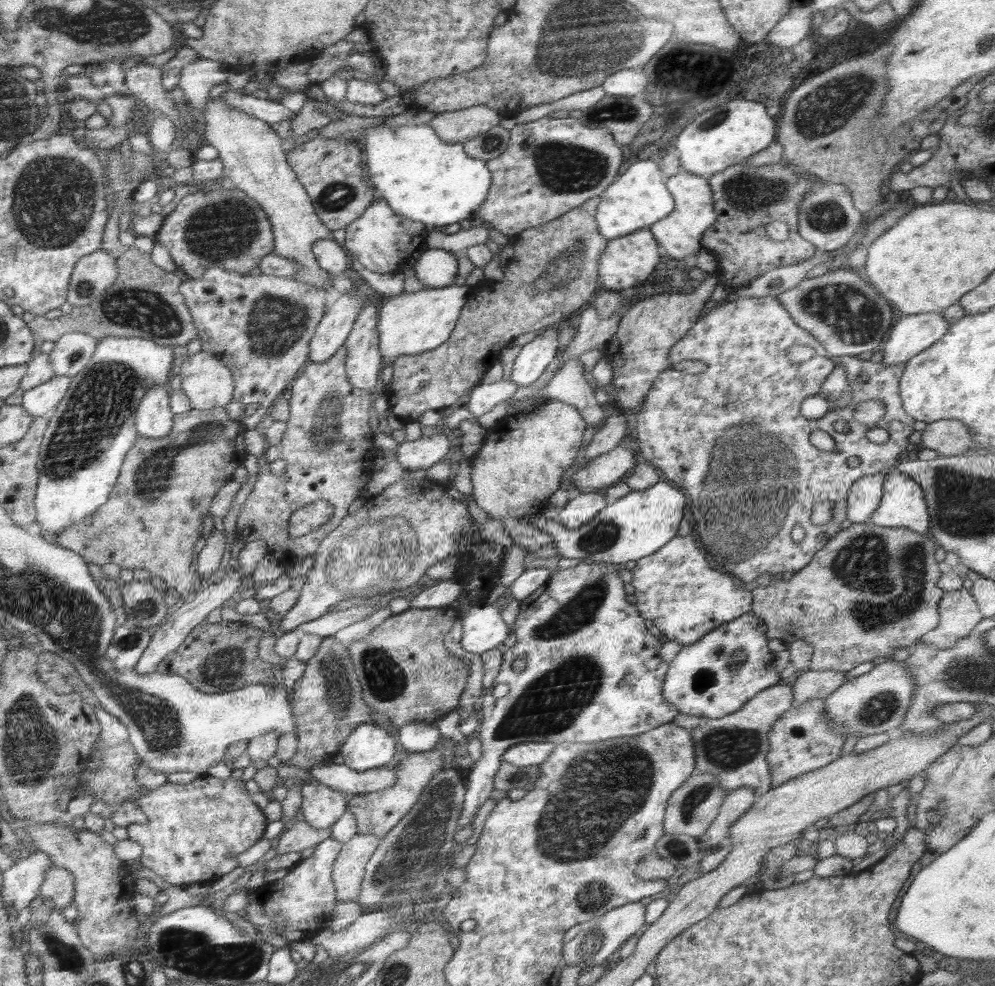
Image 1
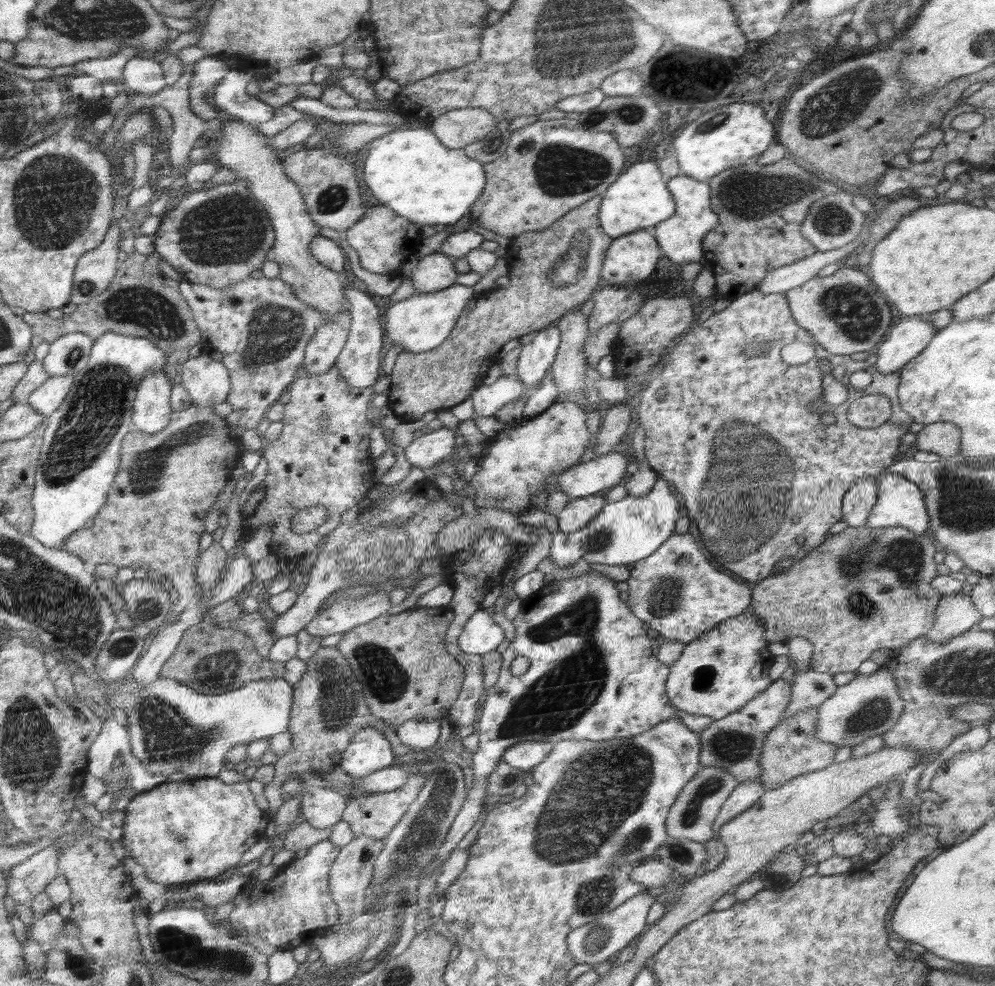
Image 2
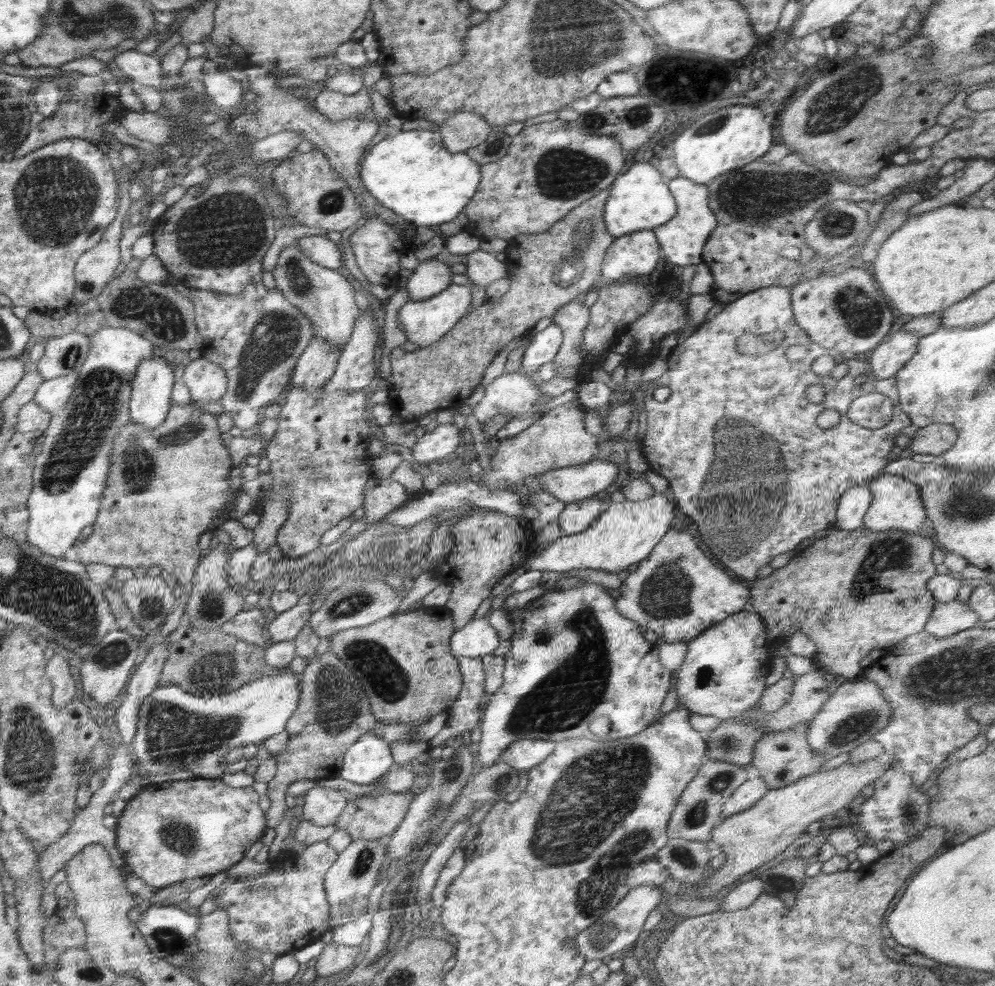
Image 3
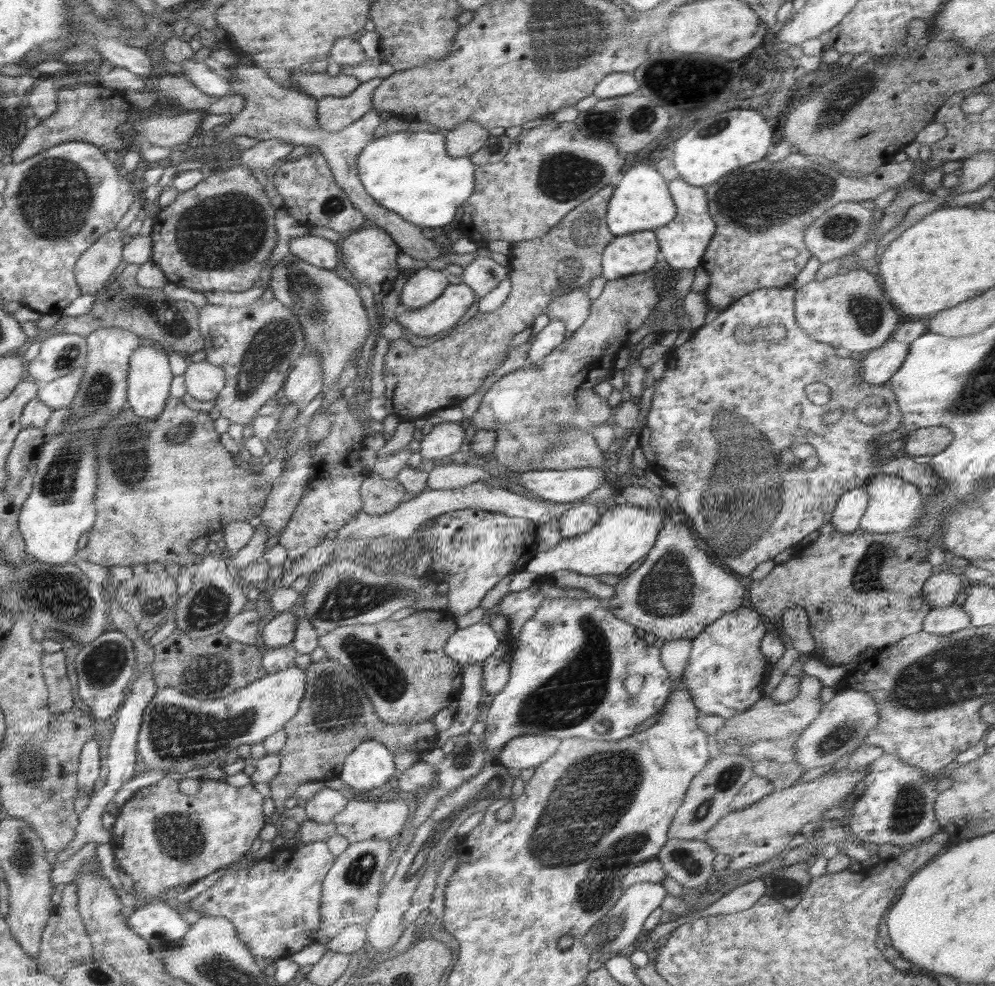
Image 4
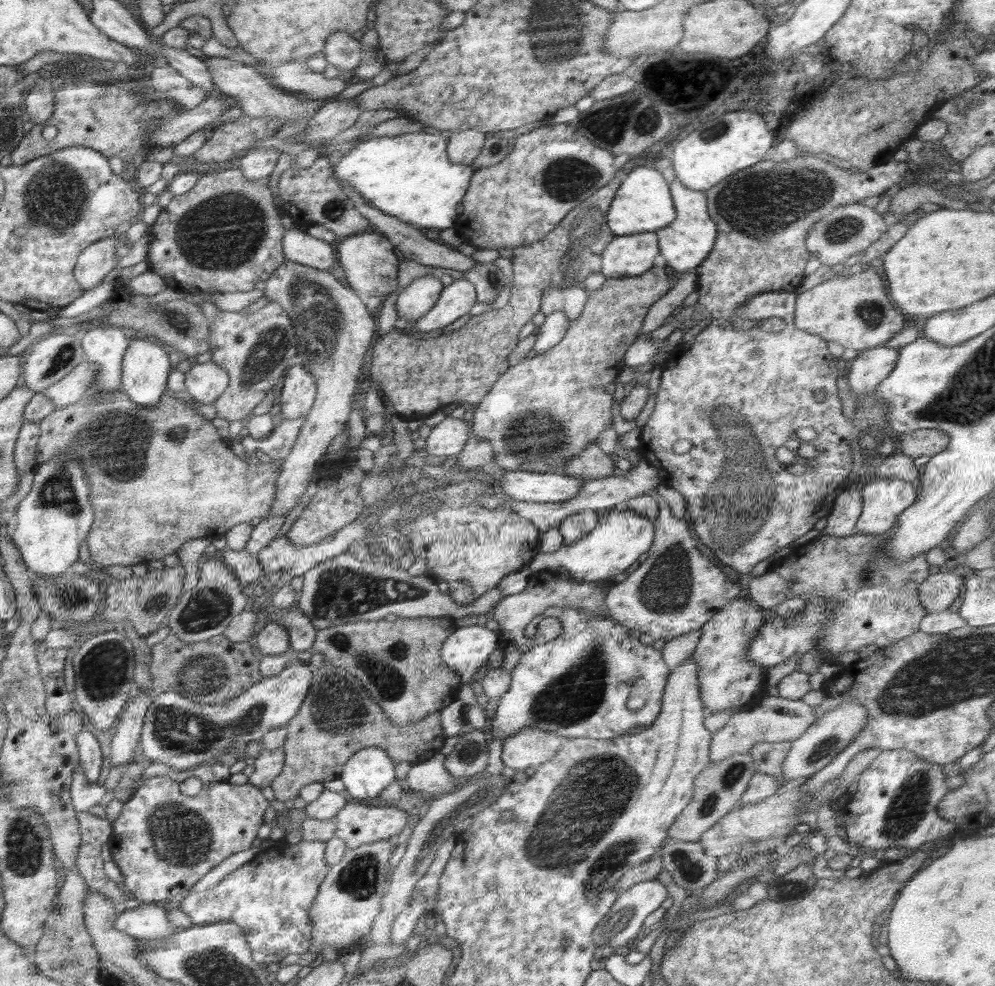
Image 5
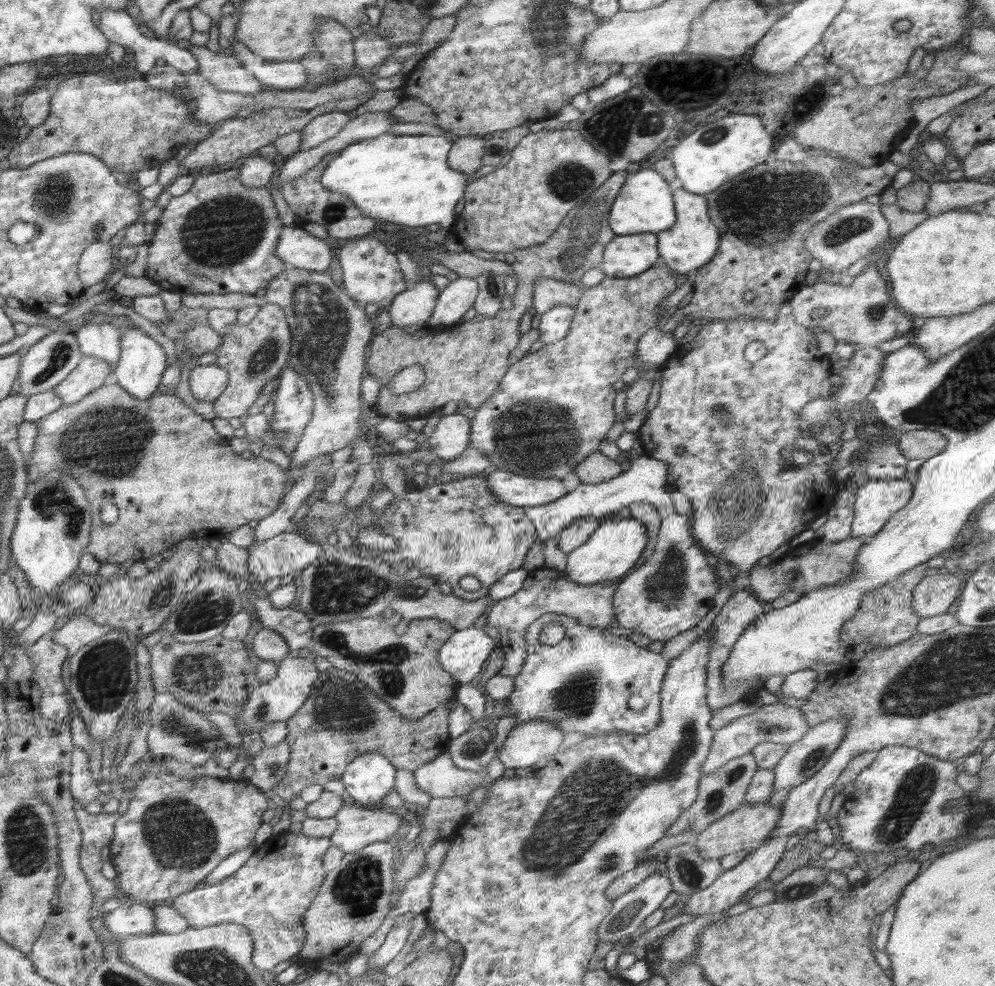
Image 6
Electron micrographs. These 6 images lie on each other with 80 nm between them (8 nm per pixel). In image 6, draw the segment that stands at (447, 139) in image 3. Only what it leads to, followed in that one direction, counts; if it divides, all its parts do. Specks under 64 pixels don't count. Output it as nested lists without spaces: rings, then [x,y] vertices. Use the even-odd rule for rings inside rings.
[[[478,134],[459,137],[448,152],[448,165],[452,170],[472,178],[482,168],[485,142],[486,137],[480,137]]]

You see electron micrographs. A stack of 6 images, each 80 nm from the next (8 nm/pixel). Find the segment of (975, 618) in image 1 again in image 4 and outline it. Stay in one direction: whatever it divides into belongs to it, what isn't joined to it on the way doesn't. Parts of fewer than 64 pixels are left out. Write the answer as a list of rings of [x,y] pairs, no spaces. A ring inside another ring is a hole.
[[[953,604],[930,610],[923,622],[924,631],[940,636],[953,634],[969,627],[971,627],[970,617],[966,611]]]

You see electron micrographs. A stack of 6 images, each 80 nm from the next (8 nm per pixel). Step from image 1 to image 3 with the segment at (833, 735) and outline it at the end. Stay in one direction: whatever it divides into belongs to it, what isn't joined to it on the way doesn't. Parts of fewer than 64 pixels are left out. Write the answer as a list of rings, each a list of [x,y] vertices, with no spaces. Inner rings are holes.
[[[808,723],[797,724],[780,732],[766,733],[754,748],[751,765],[758,768],[758,776],[762,777],[770,789],[782,788],[800,778],[814,774],[826,762],[824,756],[814,753],[807,742]]]

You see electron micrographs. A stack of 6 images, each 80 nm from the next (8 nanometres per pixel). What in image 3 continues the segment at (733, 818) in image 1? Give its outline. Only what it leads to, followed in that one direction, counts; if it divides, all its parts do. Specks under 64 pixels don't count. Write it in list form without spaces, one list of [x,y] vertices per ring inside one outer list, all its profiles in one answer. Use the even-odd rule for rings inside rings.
[[[762,777],[748,779],[744,784],[741,784],[724,803],[722,814],[720,814],[721,822],[725,818],[738,814],[750,808],[753,804],[756,804],[769,789],[769,784],[766,784],[766,781]]]

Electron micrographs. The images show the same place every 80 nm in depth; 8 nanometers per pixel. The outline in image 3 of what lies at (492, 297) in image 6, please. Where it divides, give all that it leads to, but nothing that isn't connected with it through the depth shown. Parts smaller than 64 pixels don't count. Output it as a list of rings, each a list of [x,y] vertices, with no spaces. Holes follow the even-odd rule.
[[[476,250],[467,254],[466,277],[476,287],[488,287],[496,280],[508,277],[507,262],[496,259],[496,252]]]

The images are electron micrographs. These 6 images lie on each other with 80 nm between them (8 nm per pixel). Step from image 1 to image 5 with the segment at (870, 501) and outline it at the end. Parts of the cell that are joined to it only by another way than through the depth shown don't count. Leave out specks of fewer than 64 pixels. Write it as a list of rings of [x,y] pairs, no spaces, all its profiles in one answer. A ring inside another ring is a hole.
[[[860,485],[844,489],[835,500],[831,513],[824,518],[821,534],[827,536],[852,535],[855,524],[862,512],[862,495]]]

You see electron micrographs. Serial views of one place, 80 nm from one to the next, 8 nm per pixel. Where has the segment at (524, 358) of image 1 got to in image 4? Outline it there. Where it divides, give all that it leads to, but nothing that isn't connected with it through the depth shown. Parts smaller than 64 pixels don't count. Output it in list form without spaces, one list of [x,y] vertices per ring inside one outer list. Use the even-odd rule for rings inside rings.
[[[550,319],[547,326],[532,336],[526,364],[535,363],[549,355],[565,338],[565,322],[562,319]]]

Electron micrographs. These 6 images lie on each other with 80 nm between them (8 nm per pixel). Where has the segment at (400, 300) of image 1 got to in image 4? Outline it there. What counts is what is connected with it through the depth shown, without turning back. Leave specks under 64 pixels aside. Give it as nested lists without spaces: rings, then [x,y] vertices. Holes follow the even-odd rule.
[[[452,284],[444,289],[444,292],[434,302],[422,308],[401,309],[397,322],[403,328],[409,328],[410,332],[420,337],[430,337],[456,325],[466,311],[474,304],[475,292],[466,284]]]

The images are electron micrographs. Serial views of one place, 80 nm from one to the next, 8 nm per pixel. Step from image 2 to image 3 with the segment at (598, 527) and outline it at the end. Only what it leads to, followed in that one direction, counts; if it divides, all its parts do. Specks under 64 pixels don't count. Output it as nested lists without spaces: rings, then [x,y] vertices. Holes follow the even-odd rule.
[[[649,472],[647,481],[655,490],[650,498],[607,503],[598,518],[586,530],[578,534],[558,537],[555,542],[540,551],[539,555],[528,560],[527,570],[568,574],[574,569],[592,568],[592,570],[618,573],[628,568],[630,564],[644,560],[666,531],[672,528],[672,519],[676,518],[674,503],[668,493],[668,480],[654,472]]]

